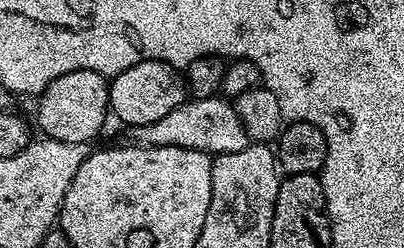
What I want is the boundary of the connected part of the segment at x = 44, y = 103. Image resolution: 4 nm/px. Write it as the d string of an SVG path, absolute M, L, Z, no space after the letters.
M81 68L62 74L39 93L36 118L47 139L72 142L73 144L91 143L102 130L109 111L109 81L107 77L92 70Z

